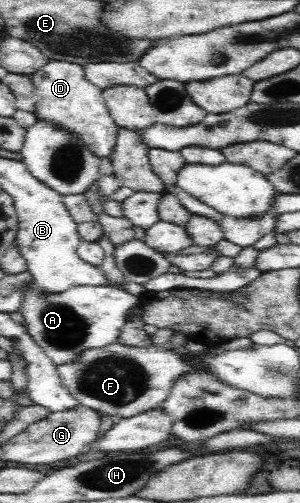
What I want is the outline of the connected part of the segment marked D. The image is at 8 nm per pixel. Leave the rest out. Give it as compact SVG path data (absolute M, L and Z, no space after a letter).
M50 60L48 65L30 76L35 84L37 119L46 120L80 136L82 142L101 157L109 157L116 145L119 126L110 115L103 90L85 78L84 69L76 63Z

